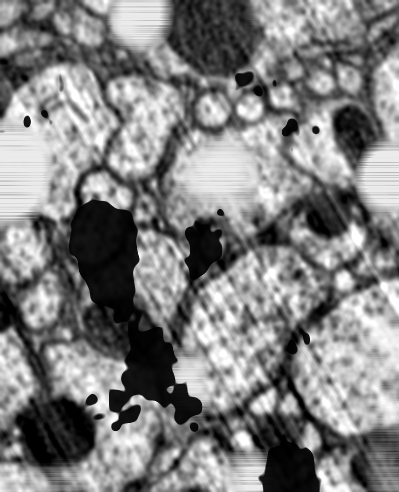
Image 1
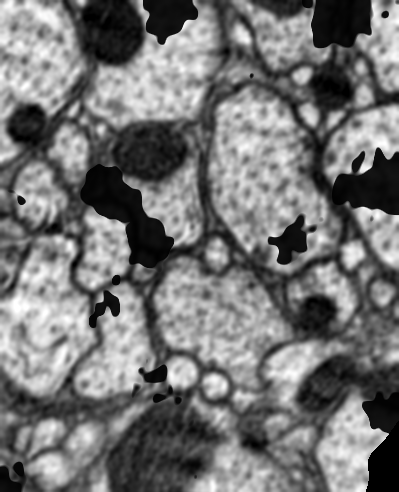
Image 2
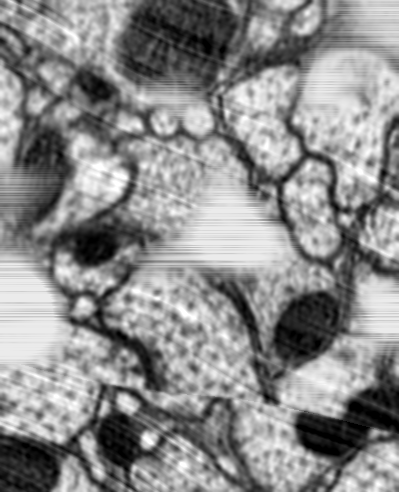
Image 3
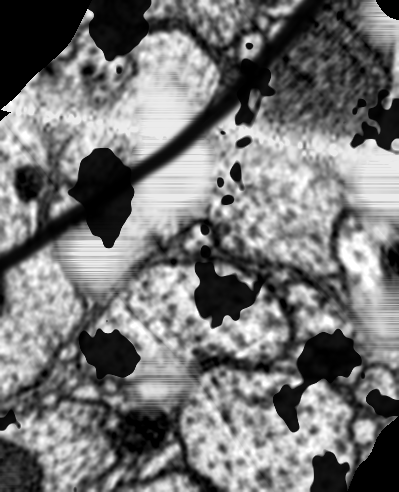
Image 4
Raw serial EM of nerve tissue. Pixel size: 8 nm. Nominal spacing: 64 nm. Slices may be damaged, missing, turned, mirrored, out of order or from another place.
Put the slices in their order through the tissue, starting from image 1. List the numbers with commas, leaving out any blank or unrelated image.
1, 2, 3, 4

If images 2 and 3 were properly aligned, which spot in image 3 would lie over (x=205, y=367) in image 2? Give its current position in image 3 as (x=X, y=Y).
(x=182, y=134)

